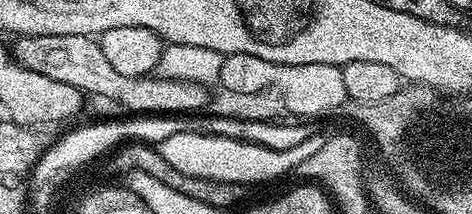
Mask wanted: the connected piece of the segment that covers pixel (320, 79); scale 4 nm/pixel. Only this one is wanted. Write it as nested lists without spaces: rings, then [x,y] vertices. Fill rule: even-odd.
[[[234,53],[224,56],[218,83],[232,95],[260,95],[263,91],[277,91],[278,94],[284,95],[284,107],[292,114],[289,116],[312,121],[315,120],[315,115],[339,112],[344,104],[349,102],[343,71],[343,67],[334,65],[286,65],[262,61],[262,57],[254,57],[254,53]]]

